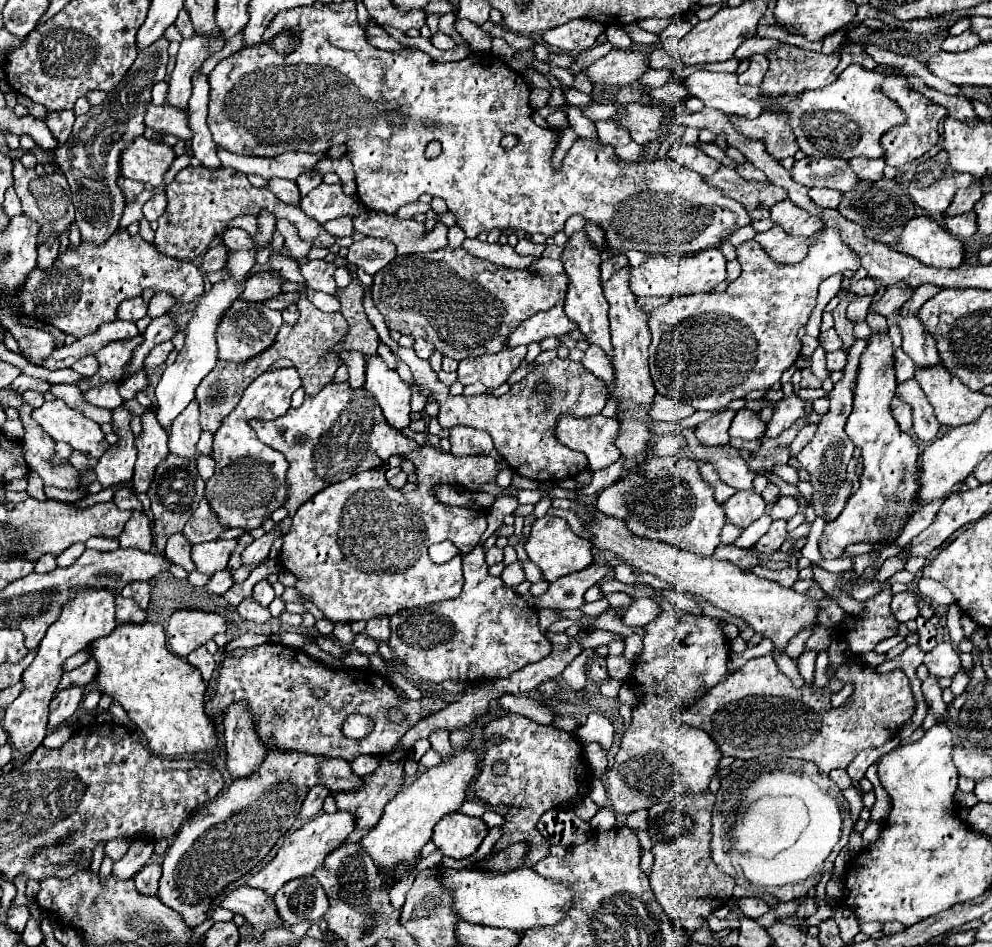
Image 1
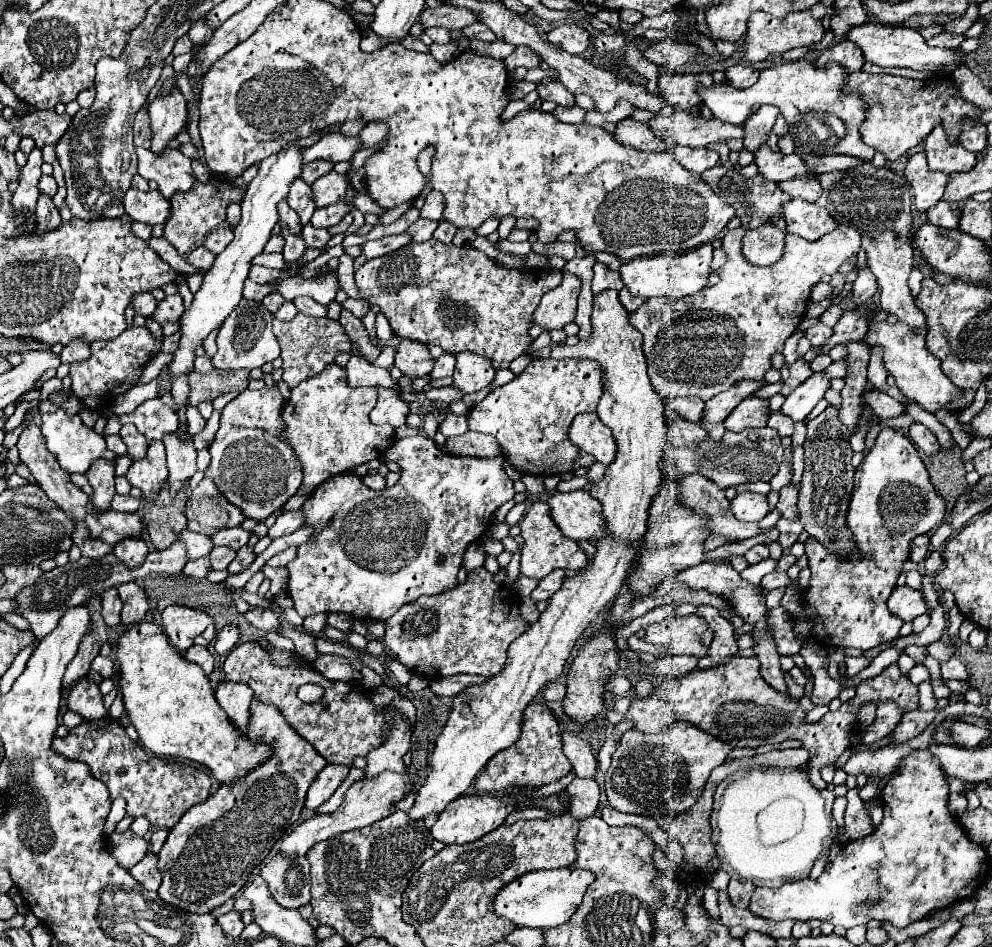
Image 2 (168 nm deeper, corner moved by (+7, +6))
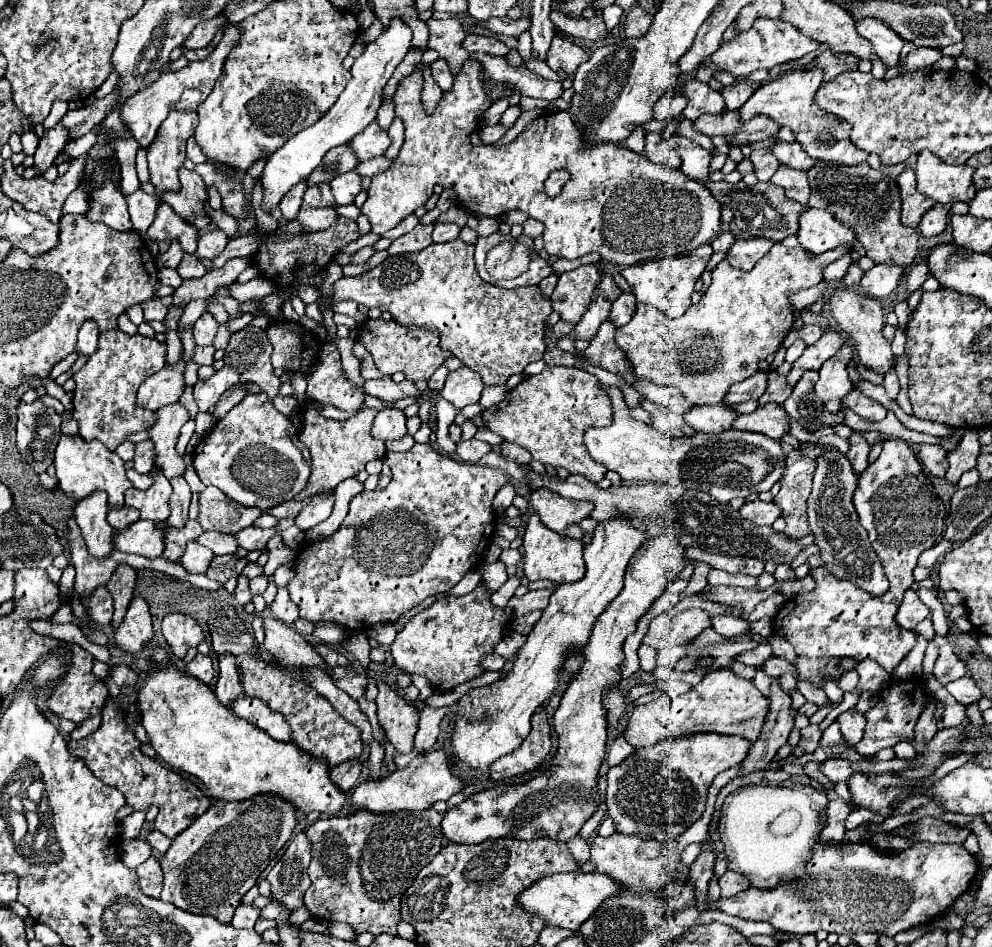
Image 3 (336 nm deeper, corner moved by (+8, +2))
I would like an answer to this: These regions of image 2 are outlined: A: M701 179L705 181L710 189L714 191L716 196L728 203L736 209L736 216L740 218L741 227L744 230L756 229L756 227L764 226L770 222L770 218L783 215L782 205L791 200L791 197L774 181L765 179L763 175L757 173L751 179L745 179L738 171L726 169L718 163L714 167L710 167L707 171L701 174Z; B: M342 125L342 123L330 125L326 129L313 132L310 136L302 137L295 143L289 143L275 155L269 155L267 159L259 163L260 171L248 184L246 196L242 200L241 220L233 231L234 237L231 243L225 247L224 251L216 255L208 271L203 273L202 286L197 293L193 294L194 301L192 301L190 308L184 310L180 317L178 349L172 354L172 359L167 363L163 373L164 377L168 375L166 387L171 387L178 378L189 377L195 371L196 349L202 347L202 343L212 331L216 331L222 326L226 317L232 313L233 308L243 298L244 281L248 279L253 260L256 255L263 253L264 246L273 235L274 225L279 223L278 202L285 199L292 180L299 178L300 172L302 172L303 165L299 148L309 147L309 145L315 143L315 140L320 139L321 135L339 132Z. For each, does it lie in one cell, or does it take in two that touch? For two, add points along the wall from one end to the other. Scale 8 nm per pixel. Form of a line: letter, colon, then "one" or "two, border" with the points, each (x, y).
A: one
B: one

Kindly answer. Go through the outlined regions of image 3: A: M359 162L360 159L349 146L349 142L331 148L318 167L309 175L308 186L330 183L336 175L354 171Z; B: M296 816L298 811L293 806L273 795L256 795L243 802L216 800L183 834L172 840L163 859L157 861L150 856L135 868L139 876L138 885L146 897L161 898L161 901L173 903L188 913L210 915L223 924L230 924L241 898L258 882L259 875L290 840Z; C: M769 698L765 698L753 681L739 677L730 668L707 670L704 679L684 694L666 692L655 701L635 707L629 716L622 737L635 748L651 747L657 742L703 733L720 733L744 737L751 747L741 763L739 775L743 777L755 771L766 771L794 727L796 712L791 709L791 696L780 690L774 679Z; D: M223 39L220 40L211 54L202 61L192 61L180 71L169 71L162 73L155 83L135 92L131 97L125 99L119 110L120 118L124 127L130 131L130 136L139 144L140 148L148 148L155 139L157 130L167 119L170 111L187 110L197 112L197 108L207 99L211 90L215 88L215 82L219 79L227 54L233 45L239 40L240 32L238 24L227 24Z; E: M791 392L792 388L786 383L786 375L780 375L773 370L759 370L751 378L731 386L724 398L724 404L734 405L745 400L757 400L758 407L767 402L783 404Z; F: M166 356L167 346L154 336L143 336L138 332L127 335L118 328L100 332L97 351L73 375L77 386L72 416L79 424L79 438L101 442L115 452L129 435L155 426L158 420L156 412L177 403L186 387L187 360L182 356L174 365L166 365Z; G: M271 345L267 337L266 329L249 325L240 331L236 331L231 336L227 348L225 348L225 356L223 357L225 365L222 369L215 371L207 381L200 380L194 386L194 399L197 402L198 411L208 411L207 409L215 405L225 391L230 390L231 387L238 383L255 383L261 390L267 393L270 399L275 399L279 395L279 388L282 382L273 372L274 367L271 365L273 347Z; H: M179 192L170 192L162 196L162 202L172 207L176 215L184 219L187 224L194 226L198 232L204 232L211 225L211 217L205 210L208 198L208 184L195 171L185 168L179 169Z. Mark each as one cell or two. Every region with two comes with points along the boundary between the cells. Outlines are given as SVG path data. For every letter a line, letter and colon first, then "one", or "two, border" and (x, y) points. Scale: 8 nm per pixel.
A: one
B: two, border (160, 861), (159, 865), (162, 873), (160, 897)
C: two, border (768, 699), (766, 714), (763, 718), (758, 737), (751, 744)
D: one
E: two, border (768, 372), (766, 389), (757, 400)
F: two, border (166, 365), (151, 374), (137, 390), (136, 401), (141, 406), (155, 412)
G: one
H: one

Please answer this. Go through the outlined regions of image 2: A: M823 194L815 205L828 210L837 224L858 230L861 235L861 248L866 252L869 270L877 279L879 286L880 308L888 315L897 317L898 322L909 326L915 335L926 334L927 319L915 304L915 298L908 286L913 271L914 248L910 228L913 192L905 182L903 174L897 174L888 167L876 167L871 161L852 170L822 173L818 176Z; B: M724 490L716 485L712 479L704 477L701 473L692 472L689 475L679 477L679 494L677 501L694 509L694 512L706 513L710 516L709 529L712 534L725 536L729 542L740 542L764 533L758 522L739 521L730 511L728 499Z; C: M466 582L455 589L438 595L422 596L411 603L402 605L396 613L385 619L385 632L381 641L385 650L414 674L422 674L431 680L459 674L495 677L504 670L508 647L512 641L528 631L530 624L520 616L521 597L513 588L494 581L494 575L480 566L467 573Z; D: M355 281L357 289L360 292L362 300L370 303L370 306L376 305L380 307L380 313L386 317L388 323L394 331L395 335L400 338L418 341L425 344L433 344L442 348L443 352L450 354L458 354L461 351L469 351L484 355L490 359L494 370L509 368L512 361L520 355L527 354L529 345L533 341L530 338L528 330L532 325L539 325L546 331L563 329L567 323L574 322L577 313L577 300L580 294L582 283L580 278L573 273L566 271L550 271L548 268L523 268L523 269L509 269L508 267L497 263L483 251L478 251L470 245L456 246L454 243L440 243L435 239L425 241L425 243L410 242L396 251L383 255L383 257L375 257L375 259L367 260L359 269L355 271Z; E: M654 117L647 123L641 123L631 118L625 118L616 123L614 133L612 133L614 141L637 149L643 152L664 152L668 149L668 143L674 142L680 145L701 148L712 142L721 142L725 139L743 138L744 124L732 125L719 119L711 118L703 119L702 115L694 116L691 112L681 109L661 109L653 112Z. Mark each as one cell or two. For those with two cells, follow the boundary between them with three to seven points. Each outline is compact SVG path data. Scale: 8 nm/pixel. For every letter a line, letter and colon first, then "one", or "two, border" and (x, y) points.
A: one
B: one
C: one
D: two, border (563, 271), (562, 280), (550, 288), (540, 298), (534, 308), (530, 317), (533, 324)
E: two, border (647, 123), (650, 130), (667, 143)

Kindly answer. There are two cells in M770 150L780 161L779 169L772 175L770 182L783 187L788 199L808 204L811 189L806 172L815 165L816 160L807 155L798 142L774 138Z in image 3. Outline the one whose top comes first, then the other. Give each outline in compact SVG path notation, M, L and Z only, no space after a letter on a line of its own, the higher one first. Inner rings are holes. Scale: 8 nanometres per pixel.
M774 138L770 150L775 158L780 161L780 164L787 164L787 166L799 171L807 172L816 163L816 160L807 155L798 142L785 142Z
M780 164L770 182L783 187L788 199L795 200L797 203L808 204L811 189L806 171L799 171L787 166L787 164Z

